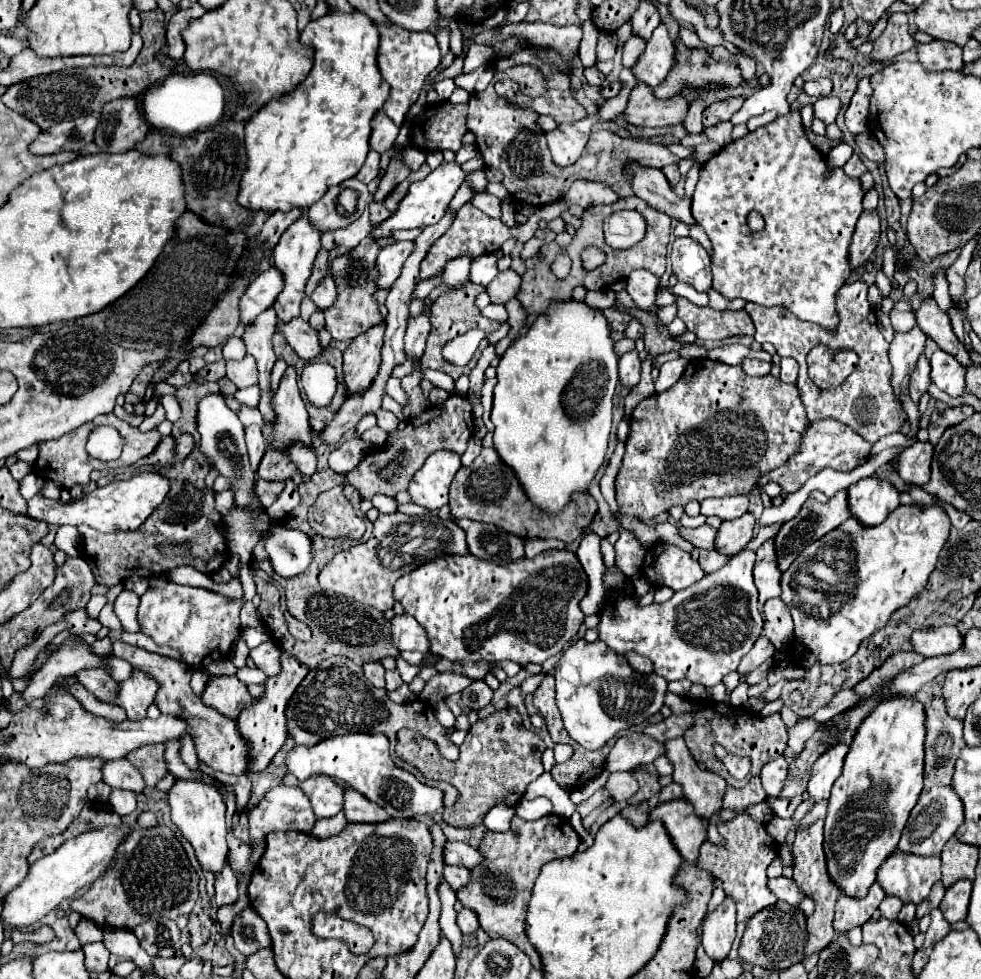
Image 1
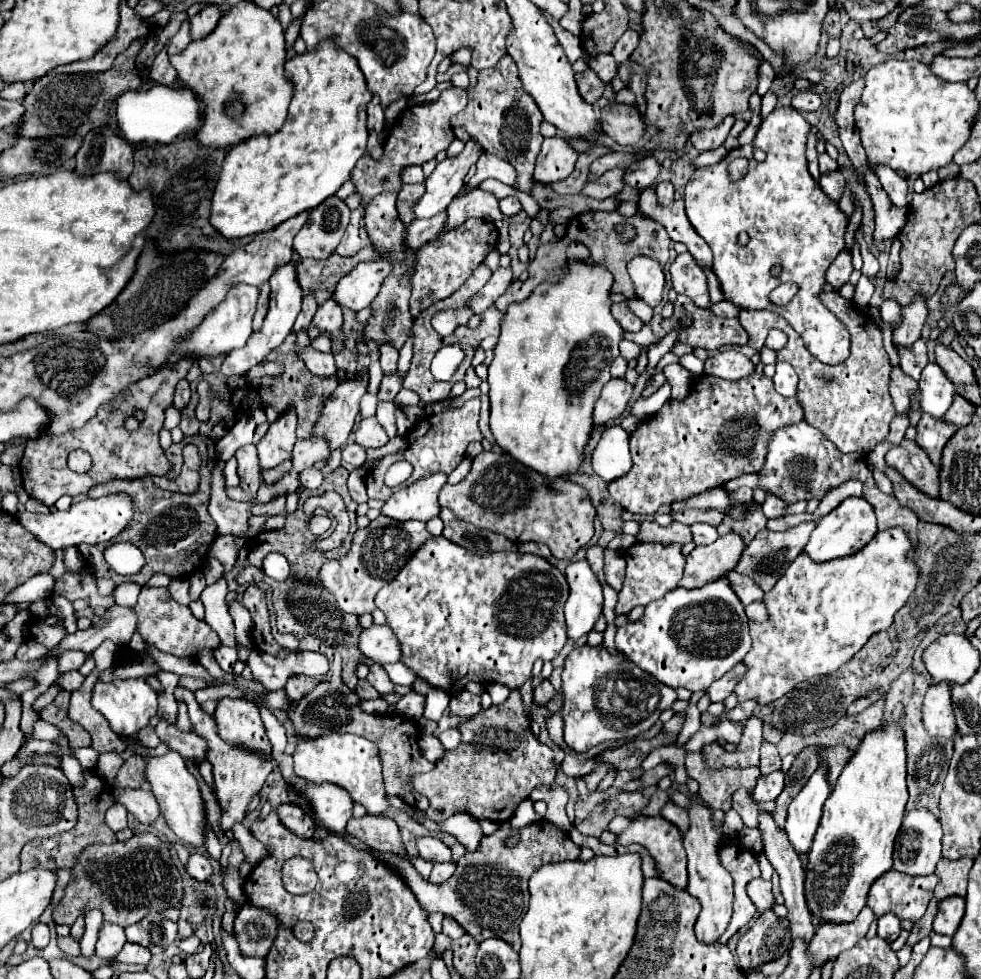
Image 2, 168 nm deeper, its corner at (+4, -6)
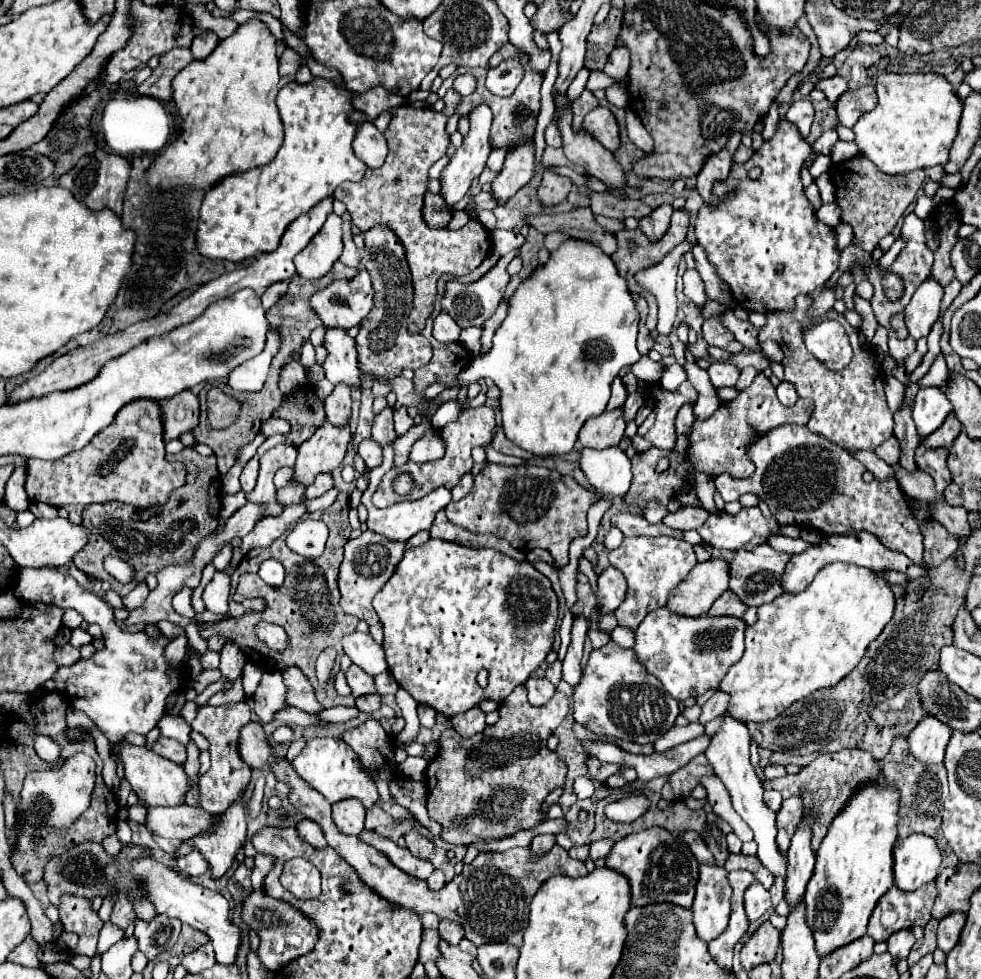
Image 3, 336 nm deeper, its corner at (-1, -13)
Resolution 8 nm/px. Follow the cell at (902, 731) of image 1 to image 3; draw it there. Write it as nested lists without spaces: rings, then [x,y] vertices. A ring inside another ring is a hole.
[[[868,781],[840,809],[816,851],[816,869],[806,885],[806,921],[820,957],[860,939],[878,899],[894,885],[894,843],[898,839],[898,787]]]

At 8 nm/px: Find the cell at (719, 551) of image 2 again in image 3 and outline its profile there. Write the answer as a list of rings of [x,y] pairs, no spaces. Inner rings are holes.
[[[710,559],[694,565],[688,577],[668,599],[668,609],[678,615],[704,615],[706,609],[728,589],[730,565],[724,559]]]

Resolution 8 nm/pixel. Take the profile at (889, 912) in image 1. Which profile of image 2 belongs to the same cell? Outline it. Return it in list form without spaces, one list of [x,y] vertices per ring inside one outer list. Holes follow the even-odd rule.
[[[885,914],[885,916],[881,916],[879,920],[877,920],[877,924],[879,924],[879,936],[883,938],[883,940],[887,940],[887,942],[895,942],[897,940],[897,936],[899,936],[899,932],[901,932],[901,922],[899,922],[899,918],[895,916],[895,914]]]

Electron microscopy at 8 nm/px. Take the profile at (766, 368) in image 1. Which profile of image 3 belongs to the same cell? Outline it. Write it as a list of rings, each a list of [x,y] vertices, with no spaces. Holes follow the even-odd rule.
[[[712,361],[708,367],[708,375],[712,379],[714,387],[730,387],[736,385],[740,377],[740,369],[728,361]]]

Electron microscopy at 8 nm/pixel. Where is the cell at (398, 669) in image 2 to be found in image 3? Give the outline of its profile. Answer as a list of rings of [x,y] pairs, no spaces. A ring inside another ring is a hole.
[[[384,671],[384,673],[376,675],[374,679],[376,679],[376,689],[378,689],[378,695],[390,695],[390,693],[394,695],[394,693],[400,689],[398,681],[392,677],[392,673],[390,673],[390,671]]]

